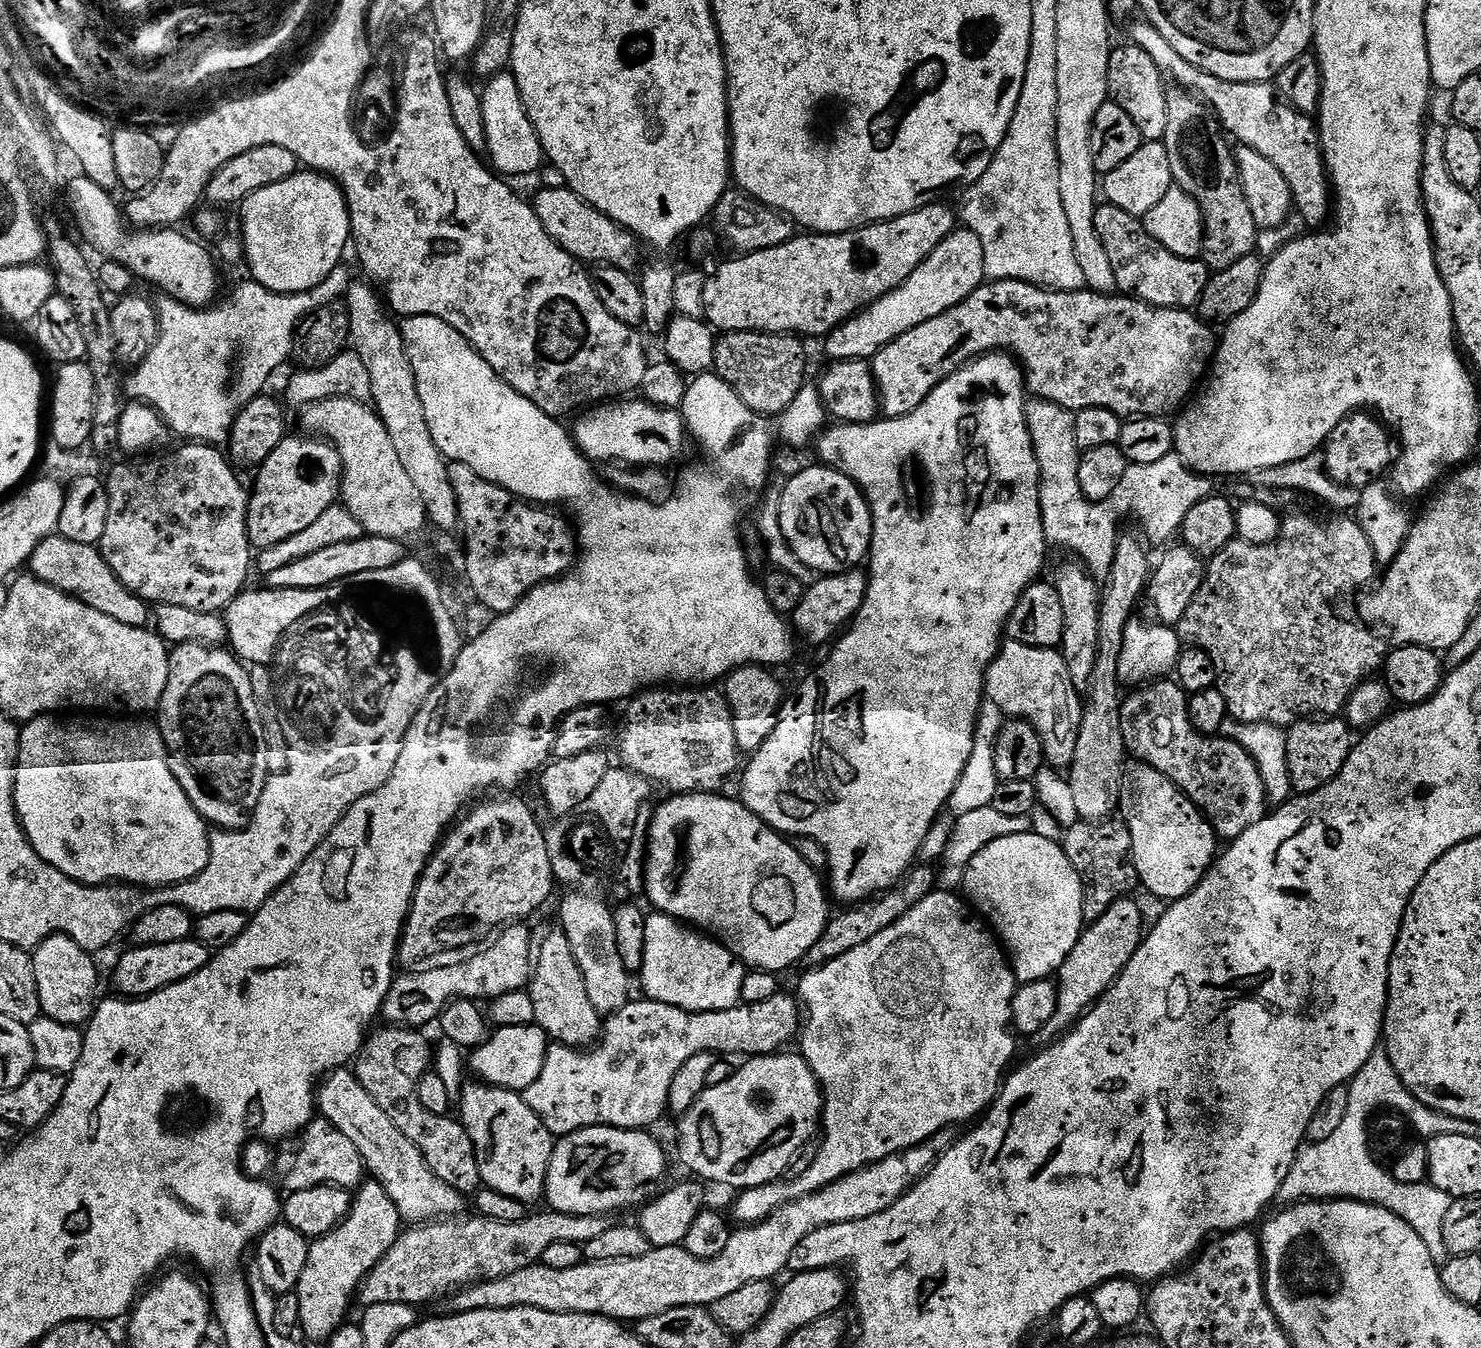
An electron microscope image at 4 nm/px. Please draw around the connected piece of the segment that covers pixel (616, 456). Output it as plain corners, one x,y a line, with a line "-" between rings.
624,398
619,402
604,402
599,406
589,407
580,414
585,416
577,418
574,439
589,460
621,460
629,466
664,466
660,464
670,463
683,450
684,436
686,440
683,415
679,411
661,407
644,398
632,399
636,398

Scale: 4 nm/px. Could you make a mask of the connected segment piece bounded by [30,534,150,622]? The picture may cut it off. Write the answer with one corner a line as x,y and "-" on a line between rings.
59,534
45,537
36,547
30,568
35,575
45,579
50,584
66,592
71,592
73,596
78,596
88,603
96,605
104,612
111,612
122,620
135,621
136,616
149,615
150,608
147,608
139,600
137,593
128,588
114,574
114,570
106,562
106,558
100,553
99,547
95,544
83,544

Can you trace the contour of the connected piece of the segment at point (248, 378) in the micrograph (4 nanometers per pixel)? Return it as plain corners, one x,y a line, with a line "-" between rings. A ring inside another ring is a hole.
339,266
333,269
330,275
324,279
323,283
317,285
316,288
309,289
308,292
275,292
270,290
266,286
260,284
257,280
251,278
245,279
245,284
240,284
236,288
236,293
232,296
232,301
229,304
222,304
218,308
217,306
193,306
191,303
183,300
176,299
175,296
165,295
164,301
159,301
158,304
158,315
160,318
160,336
156,339
155,346
149,350
148,357
140,361
139,364
135,365
134,372
136,376
127,377
126,380
126,392
132,395
137,401
149,404
156,413
164,419
165,425
169,429
172,428
177,432
178,435
184,436
185,441
188,442
203,442
205,444
211,444
213,446
220,446
227,441
228,437
232,434
232,427
236,421
236,414
238,408
248,404
249,401
253,400
256,396
261,395
265,391
264,388
268,384
268,379
283,366
287,360
290,360
292,356
292,343
296,341
296,330
300,327
301,320
308,315
309,312
315,312
317,308
323,306
323,304
329,303
333,298
340,298
345,295
346,289
350,284
348,279
348,272
344,266
-
236,352
236,368
240,373
236,376
236,385
233,386
232,392
228,389
228,379
232,376
232,355
-
204,404
208,404
209,412
204,412

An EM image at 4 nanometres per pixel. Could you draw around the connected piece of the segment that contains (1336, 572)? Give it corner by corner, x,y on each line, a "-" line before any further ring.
1296,512
1293,516
1285,515
1280,525
1280,535
1275,540
1271,540
1269,544
1251,544
1246,540
1233,538
1222,551
1215,553
1207,561
1204,579
1200,581
1198,594
1194,594
1190,606
1184,611
1182,629
1184,628
1185,633
1183,632
1183,635
1185,637
1188,635
1192,639
1189,641
1195,642
1199,647
1206,648
1212,653
1213,665
1219,671
1220,668
1224,671
1222,691
1224,697
1228,699
1228,711
1232,714
1237,712
1240,718
1243,718
1245,721
1267,721
1268,719
1276,718
1279,712
1300,712
1303,708
1317,708
1320,711
1317,713
1320,714
1341,713
1350,697
1352,697
1352,691
1356,689
1357,684
1367,681
1375,673
1372,671
1375,668
1377,671
1383,665
1384,657
1390,651
1390,644
1387,644
1375,632
1375,630
1377,631
1375,627
1369,626
1359,619
1356,619
1357,621
1347,620
1346,617
1340,616
1339,610
1336,609
1336,603
1343,596
1350,595
1355,588
1361,587
1360,589
1363,589
1377,579
1378,561
1374,554
1374,546
1370,546
1370,538
1366,538
1360,523
1348,514
1332,515
1334,516
1330,517
1329,520
1319,520
1318,517
1311,516
1308,512

